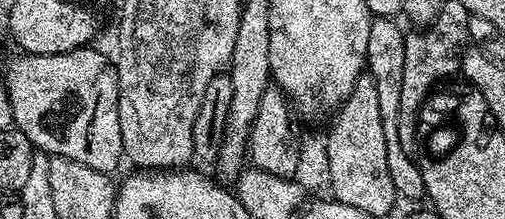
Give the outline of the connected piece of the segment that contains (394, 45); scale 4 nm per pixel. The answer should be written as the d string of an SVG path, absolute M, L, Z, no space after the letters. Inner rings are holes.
M374 17L368 27L368 51L366 52L366 69L368 76L376 83L376 95L380 98L380 119L384 123L384 139L388 143L388 173L392 175L392 187L399 198L407 197L410 201L423 200L426 197L422 165L414 162L415 158L400 147L398 134L398 116L400 115L400 91L404 80L404 43L406 33L398 26L399 22L392 17Z

